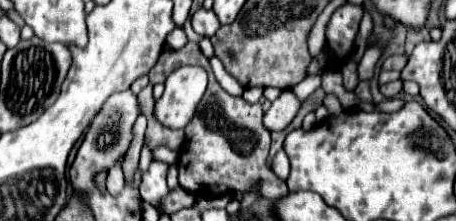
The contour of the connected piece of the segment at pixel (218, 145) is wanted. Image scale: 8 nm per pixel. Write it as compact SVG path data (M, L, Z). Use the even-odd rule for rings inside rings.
M188 42L178 50L164 50L150 70L152 84L164 83L178 66L196 64L208 72L208 90L202 96L194 118L184 128L186 140L178 156L178 182L184 190L200 198L214 198L234 192L256 190L262 198L274 200L288 192L286 182L280 180L268 166L270 132L262 126L262 104L246 104L242 98L230 96L214 78L208 58L200 52L196 42Z

